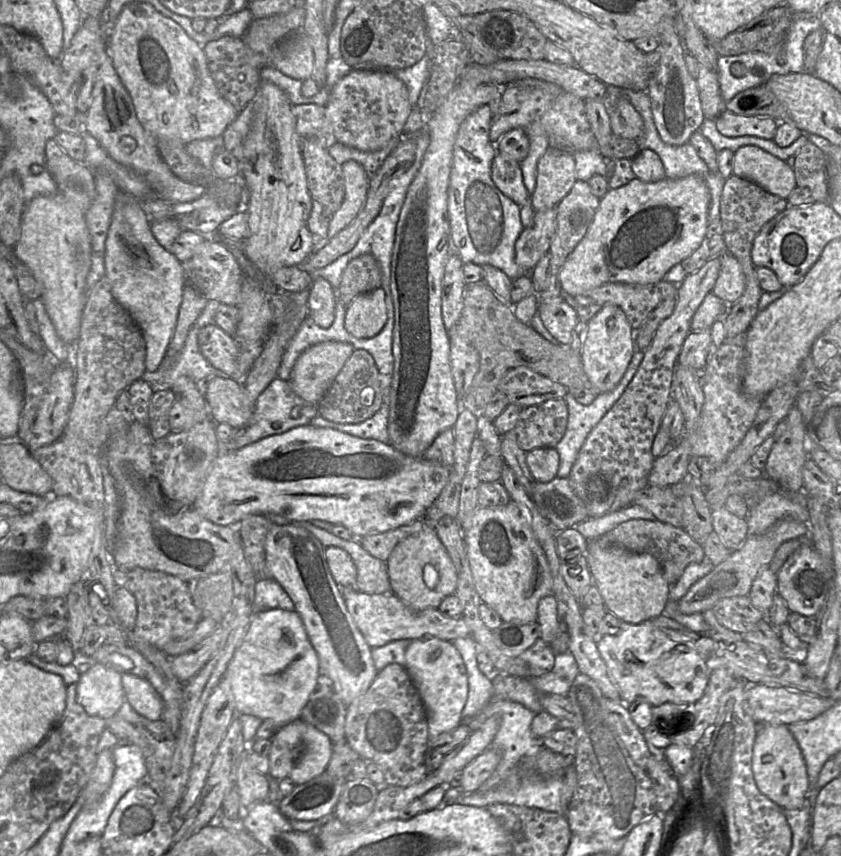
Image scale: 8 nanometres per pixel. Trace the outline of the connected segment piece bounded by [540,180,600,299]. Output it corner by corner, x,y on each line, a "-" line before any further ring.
576,180
569,193
555,206
557,229
549,249
549,284
548,288
541,294
540,299
555,298
562,295
558,273
567,256
585,236
599,205
600,199
592,193
589,183
583,180

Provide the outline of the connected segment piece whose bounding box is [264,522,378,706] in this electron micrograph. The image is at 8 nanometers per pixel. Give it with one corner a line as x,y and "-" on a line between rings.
291,522
273,524
266,535
264,548
268,571
293,601
317,654
319,673
332,680
333,691
348,706
368,690
378,671
371,657
371,647
354,624
343,600
341,587
331,575
325,547
308,530

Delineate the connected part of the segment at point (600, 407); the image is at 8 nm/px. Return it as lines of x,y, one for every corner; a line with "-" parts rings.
635,350
632,359
619,383
616,387
606,393
597,395
596,399
588,405
582,405
576,401
570,392
567,392
564,396
564,400
567,404
568,409
568,419
567,427
563,438
559,441
555,447
560,458
559,468
557,471
557,476
560,478
568,477
574,462
578,456
578,453
584,444
587,436
591,430
598,424
598,422
603,418
603,416
610,410
610,408
615,404
615,402
621,397
626,387
635,375
642,359
644,357
644,350

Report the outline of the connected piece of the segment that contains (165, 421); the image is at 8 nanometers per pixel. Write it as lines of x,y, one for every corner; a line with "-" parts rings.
171,389
155,391
149,406
149,428
155,440
162,439
173,432
169,422
169,412
178,399

